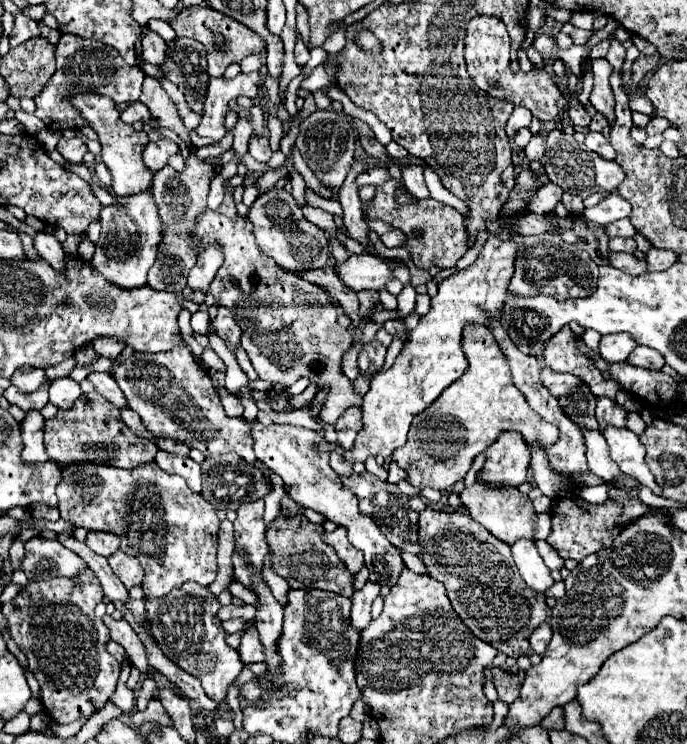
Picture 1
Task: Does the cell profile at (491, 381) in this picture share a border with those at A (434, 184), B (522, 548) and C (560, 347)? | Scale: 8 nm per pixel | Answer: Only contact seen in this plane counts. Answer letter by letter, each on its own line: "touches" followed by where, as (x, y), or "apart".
A: apart
B: apart
C: apart

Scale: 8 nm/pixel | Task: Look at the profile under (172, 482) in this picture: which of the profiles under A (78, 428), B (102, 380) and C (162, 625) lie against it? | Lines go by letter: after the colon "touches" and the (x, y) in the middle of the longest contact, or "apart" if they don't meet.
A: touches (105, 464)
B: apart
C: touches (177, 587)

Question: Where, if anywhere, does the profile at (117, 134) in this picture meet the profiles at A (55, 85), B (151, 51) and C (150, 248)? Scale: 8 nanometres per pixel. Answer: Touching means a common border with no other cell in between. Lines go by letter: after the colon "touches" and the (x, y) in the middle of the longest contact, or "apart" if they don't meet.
A: touches (87, 93)
B: apart
C: touches (133, 194)

